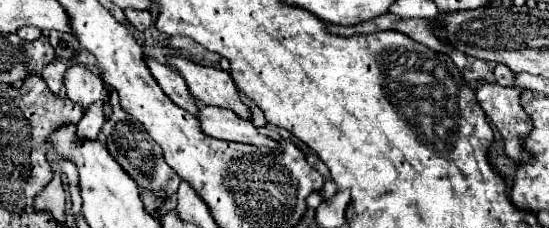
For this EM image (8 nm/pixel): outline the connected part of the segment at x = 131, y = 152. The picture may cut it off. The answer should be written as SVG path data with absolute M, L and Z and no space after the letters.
M112 89L110 103L112 103L114 113L102 127L102 135L106 139L108 151L124 167L124 171L128 171L128 175L132 175L132 179L138 183L140 189L156 189L156 191L164 191L166 197L172 197L172 193L178 191L180 177L176 175L176 171L172 171L172 167L168 167L168 163L164 163L164 155L160 151L160 145L144 131L144 125L138 123L136 119L132 119L132 115L128 115L120 107L118 101L120 99L116 95L116 89Z

